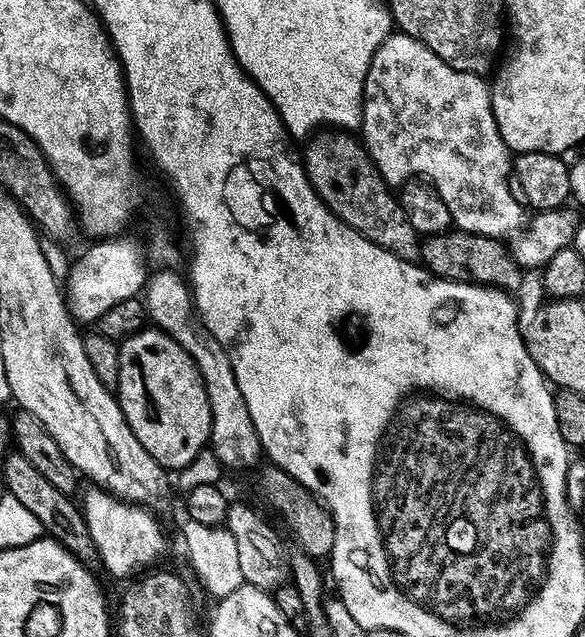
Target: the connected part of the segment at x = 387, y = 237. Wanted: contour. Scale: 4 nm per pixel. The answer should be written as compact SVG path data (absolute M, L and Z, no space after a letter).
M320 131L308 143L304 157L302 153L302 164L314 191L331 213L403 261L419 262L421 234L414 231L397 194L380 178L380 172L370 159L361 138L348 131Z

